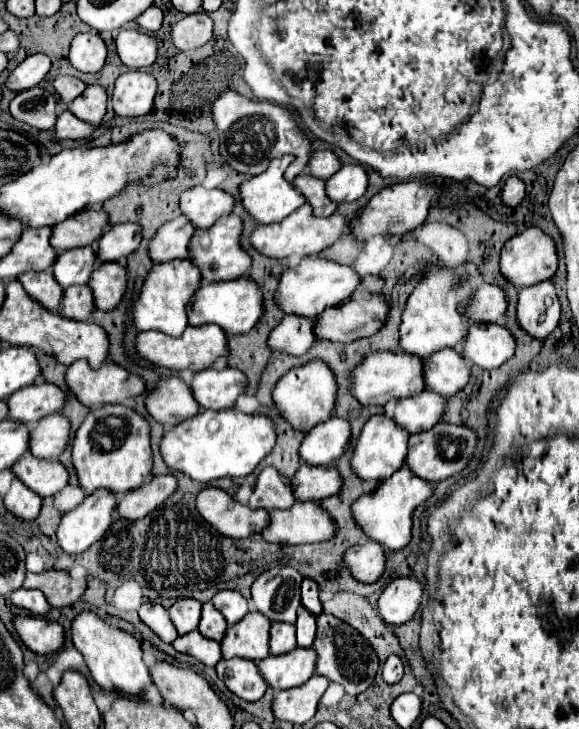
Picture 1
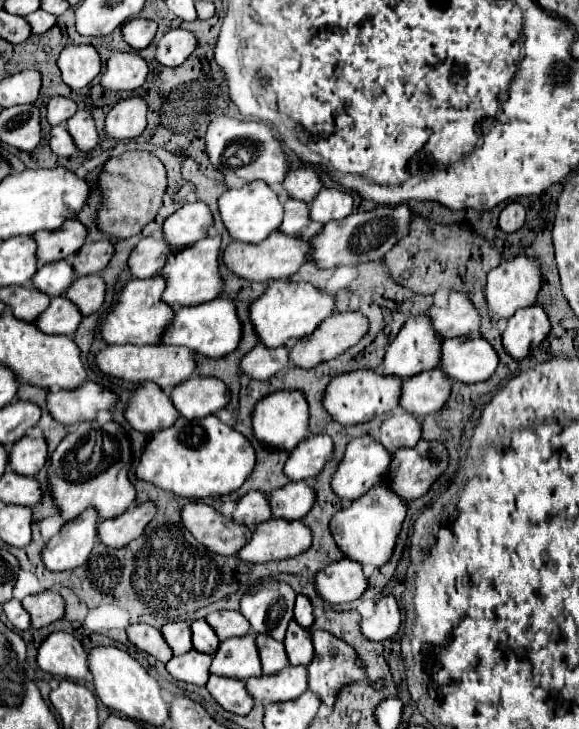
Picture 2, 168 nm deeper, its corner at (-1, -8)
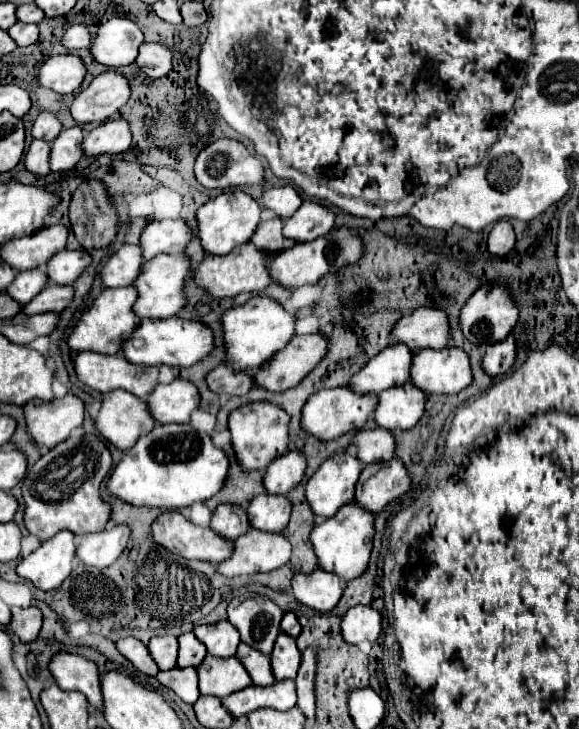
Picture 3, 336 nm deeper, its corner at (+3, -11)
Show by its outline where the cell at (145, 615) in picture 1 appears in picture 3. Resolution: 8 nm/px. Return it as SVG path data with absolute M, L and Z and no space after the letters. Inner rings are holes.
M135 637L119 639L119 641L117 641L117 649L119 649L119 653L121 653L125 659L129 659L129 661L135 665L135 669L139 669L141 673L145 673L145 675L157 675L159 667L157 667L155 661L149 657L147 647L145 647L139 639L135 639Z

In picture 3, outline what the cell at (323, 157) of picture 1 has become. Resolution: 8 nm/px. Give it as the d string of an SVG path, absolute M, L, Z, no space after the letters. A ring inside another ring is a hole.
M291 185L267 189L263 191L263 197L261 197L261 205L265 209L271 209L279 219L289 219L299 209L301 203L303 201L299 193Z

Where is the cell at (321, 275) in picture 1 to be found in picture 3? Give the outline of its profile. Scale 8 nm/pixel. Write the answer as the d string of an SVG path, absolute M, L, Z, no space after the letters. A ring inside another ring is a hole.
M251 297L245 305L233 307L221 315L225 363L231 365L235 373L257 371L261 363L281 351L295 331L295 315L287 313L279 303L269 297Z

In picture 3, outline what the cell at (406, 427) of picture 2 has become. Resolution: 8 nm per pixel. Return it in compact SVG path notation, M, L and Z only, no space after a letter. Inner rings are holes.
M375 427L369 431L357 431L351 445L357 447L355 457L361 459L363 465L377 463L377 461L389 461L393 459L393 451L395 451L393 435L381 427Z

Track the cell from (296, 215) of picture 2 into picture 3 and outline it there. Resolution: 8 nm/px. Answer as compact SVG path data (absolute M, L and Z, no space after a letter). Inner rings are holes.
M277 217L261 221L249 241L263 253L281 253L295 245L293 241L289 241L281 235L281 227L283 227L283 221Z

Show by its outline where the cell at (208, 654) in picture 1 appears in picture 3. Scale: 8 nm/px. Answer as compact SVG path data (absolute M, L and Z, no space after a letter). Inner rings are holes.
M175 667L175 669L169 669L169 671L159 671L157 681L163 687L173 689L177 693L177 697L181 697L189 705L193 705L199 699L197 671L193 667L187 667L187 669Z

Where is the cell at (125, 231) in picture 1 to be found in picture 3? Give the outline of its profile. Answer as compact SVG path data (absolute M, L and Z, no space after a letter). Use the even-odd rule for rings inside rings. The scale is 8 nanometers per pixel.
M63 249L53 259L49 259L49 265L45 267L45 273L49 273L49 281L55 285L71 285L91 263L91 257L87 251L69 251Z

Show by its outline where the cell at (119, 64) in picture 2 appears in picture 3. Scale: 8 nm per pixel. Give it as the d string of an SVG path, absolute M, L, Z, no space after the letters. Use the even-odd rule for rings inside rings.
M105 71L97 75L87 89L83 89L69 107L69 113L77 125L105 123L129 101L127 77L117 71Z

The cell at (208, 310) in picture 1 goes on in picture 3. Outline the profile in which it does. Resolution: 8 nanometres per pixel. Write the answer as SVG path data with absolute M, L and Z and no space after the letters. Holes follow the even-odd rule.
M179 317L171 319L143 319L137 323L137 331L121 345L123 357L137 365L169 365L169 367L191 367L201 361L213 349L211 329L197 321L185 321Z

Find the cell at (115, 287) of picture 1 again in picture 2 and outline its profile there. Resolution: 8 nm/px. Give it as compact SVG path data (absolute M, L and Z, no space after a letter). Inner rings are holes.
M99 274L93 276L79 276L71 284L71 288L65 292L65 296L77 304L83 316L95 314L103 302L105 302L105 280L101 280Z

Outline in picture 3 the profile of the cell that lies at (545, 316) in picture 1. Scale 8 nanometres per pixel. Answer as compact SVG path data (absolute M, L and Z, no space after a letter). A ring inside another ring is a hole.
M509 335L501 343L485 347L483 369L487 375L491 375L491 377L505 375L513 367L513 363L515 363L515 339L513 339L513 335Z

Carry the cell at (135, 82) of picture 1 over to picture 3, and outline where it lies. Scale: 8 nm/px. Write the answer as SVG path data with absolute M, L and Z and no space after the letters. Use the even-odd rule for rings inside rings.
M107 121L87 133L83 139L83 155L85 157L99 157L99 155L119 155L125 153L131 145L131 131L127 121Z

